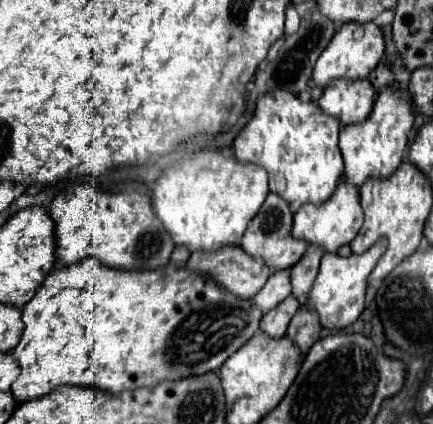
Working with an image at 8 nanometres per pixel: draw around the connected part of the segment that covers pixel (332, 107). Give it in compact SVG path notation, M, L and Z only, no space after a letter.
M369 78L363 80L335 80L331 88L323 90L319 106L337 116L343 124L359 122L369 116L375 104L375 88Z

